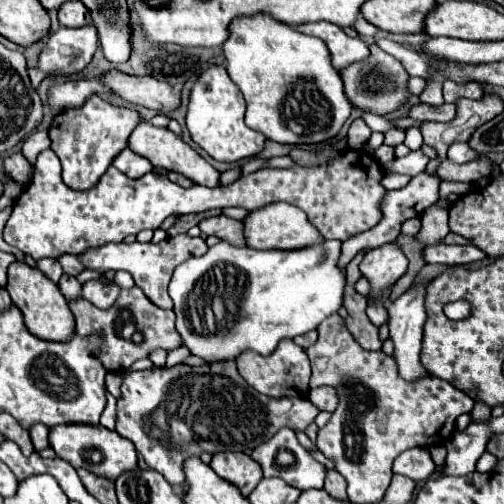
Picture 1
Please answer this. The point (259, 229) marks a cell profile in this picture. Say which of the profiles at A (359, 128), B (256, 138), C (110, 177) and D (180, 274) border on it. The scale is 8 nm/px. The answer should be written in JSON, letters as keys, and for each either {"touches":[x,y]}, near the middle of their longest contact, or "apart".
{"A":"apart","B":"apart","C":{"touches":[298,208]},"D":{"touches":[284,249]}}

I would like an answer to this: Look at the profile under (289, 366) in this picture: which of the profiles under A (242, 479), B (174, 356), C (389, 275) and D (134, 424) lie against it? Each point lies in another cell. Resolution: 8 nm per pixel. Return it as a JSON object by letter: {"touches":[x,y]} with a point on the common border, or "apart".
{"A":"apart","B":"apart","C":"apart","D":{"touches":[263,393]}}

